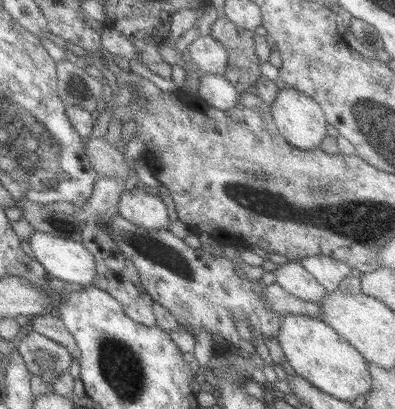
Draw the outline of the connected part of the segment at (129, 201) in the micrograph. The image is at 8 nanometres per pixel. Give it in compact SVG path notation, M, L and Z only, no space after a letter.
M134 188L119 195L117 214L133 226L147 230L168 231L170 222L167 219L165 204L153 192L141 192Z

